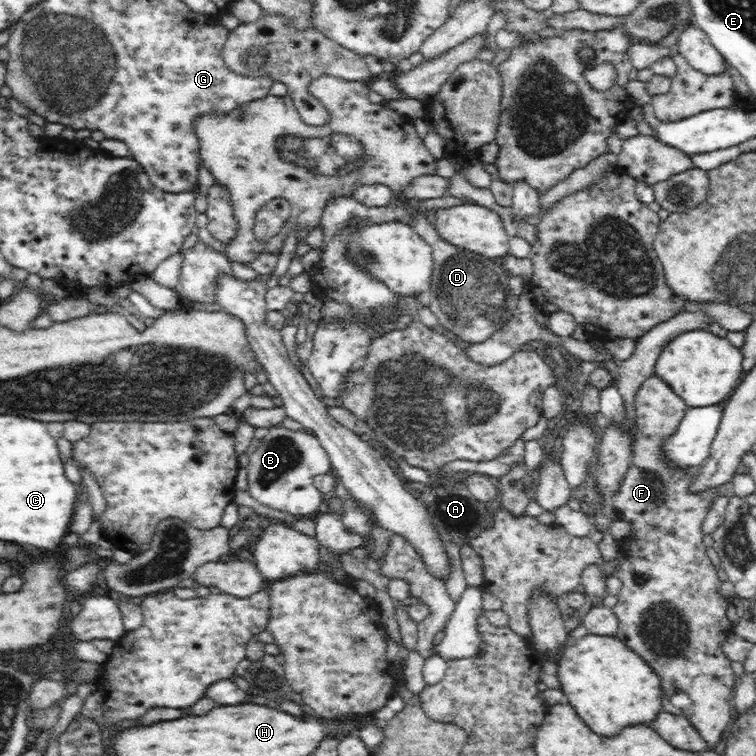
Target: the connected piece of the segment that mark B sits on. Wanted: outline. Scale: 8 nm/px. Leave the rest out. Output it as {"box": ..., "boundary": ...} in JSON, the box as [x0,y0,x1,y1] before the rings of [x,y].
{"box":[243,425,331,516],"boundary":[[[280,425],[269,428],[268,434],[253,444],[243,463],[247,467],[250,494],[252,498],[263,505],[294,516],[321,512],[325,498],[314,486],[313,478],[321,474],[331,473],[331,460],[317,436],[313,433],[307,433],[307,429],[302,427],[298,430],[291,430]]]}

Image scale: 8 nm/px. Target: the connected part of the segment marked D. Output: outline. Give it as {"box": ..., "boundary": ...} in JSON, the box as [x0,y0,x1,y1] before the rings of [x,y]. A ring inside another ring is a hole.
{"box":[411,215,519,344],"boundary":[[[424,215],[414,217],[411,220],[411,227],[430,244],[433,250],[434,266],[428,307],[435,315],[438,326],[448,328],[448,331],[456,331],[456,335],[464,336],[464,340],[468,340],[468,344],[482,343],[505,327],[515,315],[519,297],[510,293],[508,287],[510,274],[502,267],[502,259],[488,258],[445,242]]]}

